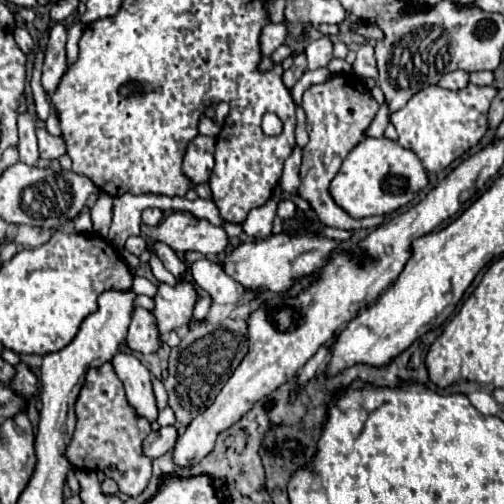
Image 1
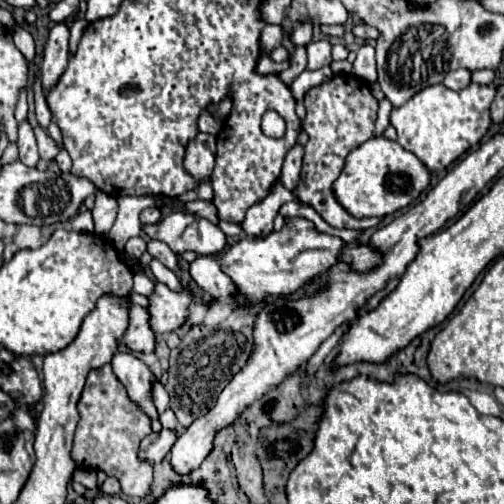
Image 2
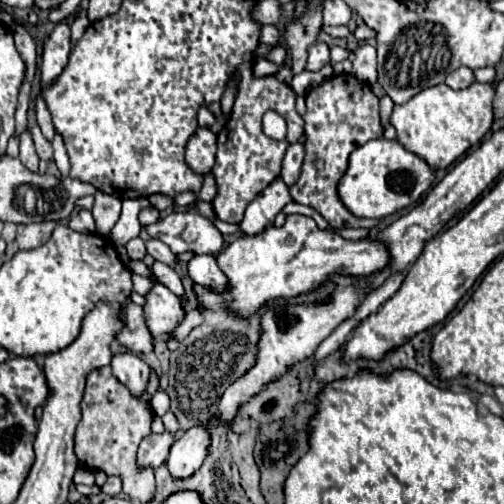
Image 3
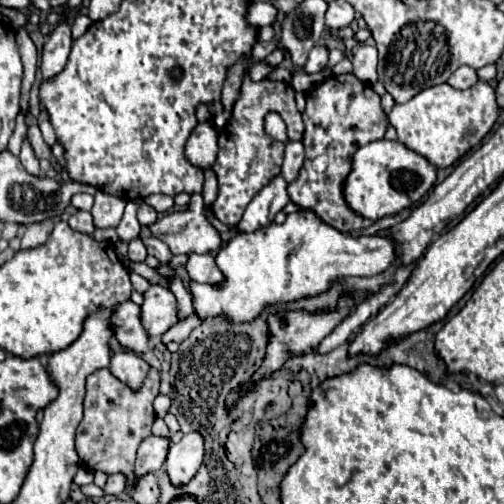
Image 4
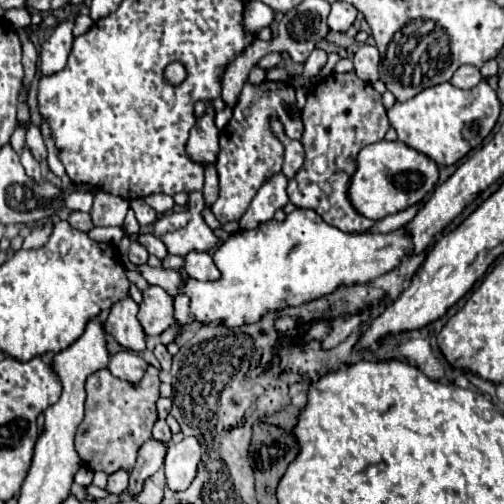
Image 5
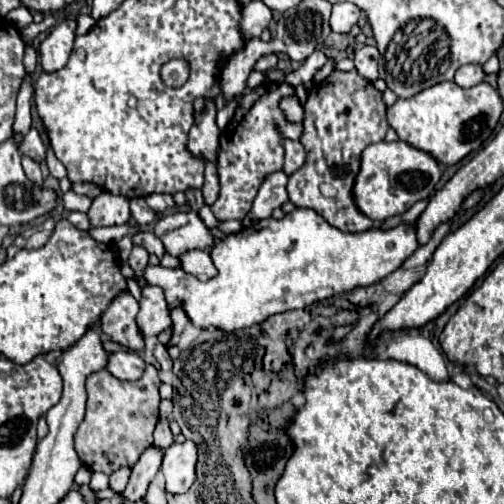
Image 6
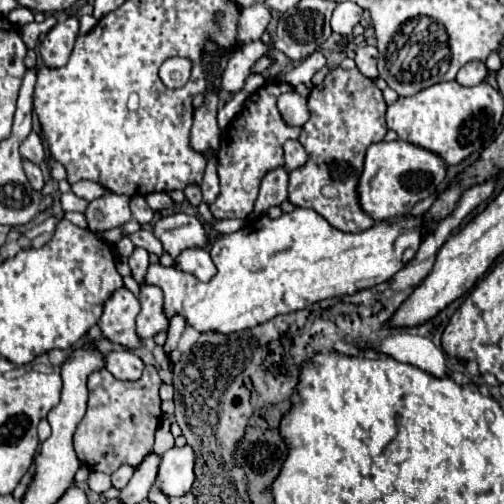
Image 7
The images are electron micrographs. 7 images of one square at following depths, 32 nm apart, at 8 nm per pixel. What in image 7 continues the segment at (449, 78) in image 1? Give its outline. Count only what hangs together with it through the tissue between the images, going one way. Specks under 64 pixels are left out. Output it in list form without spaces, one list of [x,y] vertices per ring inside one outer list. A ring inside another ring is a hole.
[[[468,62],[466,66],[460,68],[460,72],[456,74],[456,82],[460,86],[476,86],[486,78],[486,66],[482,62]]]

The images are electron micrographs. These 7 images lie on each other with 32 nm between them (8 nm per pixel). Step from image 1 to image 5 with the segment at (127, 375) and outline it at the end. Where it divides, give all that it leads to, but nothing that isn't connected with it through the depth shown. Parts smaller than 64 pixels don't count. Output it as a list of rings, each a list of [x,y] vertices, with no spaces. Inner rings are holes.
[[[122,350],[118,354],[112,354],[110,356],[110,364],[108,364],[108,370],[120,378],[120,380],[126,380],[130,384],[138,384],[146,372],[148,364],[134,352],[130,350]]]

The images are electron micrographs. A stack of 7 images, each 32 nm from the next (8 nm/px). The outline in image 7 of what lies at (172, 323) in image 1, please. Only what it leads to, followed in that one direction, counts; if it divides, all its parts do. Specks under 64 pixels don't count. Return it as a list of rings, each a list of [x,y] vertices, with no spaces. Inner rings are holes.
[[[142,284],[140,288],[140,314],[136,318],[136,328],[138,328],[138,336],[144,338],[152,338],[162,330],[168,330],[170,320],[168,316],[164,316],[164,298],[162,298],[162,290],[150,284]]]

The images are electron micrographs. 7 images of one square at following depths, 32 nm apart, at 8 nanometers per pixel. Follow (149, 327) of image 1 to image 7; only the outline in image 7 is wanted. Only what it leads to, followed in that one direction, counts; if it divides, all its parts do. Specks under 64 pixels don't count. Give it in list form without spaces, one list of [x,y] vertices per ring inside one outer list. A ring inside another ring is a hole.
[[[120,288],[106,302],[98,326],[110,342],[122,344],[128,350],[136,350],[142,346],[142,340],[136,336],[138,312],[140,312],[138,298],[128,288]]]

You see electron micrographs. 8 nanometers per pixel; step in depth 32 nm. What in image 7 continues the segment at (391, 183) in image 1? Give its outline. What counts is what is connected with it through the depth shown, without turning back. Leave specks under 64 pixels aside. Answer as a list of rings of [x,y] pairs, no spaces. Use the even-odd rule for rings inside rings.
[[[402,140],[372,144],[366,150],[364,170],[360,174],[360,184],[356,188],[360,208],[368,216],[372,216],[374,222],[406,216],[416,202],[436,192],[436,186],[444,180],[444,176],[446,164],[442,162],[442,158],[424,148],[418,148]]]

